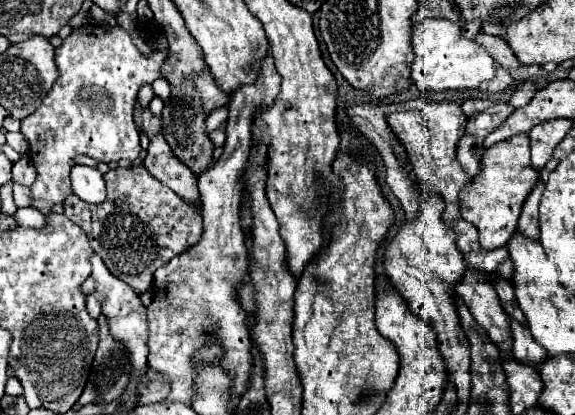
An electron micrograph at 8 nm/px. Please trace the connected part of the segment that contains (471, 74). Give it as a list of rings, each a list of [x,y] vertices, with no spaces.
[[[425,18],[413,26],[413,50],[415,60],[411,64],[411,78],[421,92],[479,88],[483,80],[495,76],[495,60],[489,58],[489,52],[477,42],[465,38],[461,24],[445,18]]]

